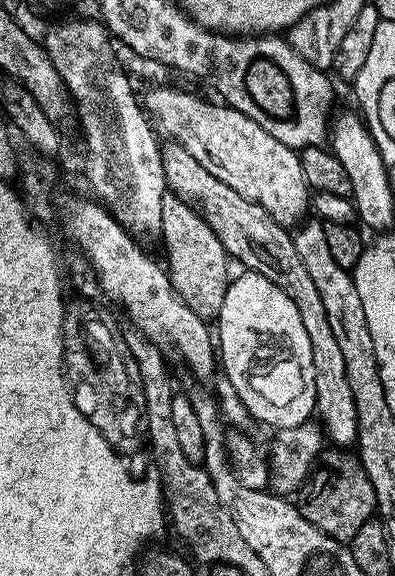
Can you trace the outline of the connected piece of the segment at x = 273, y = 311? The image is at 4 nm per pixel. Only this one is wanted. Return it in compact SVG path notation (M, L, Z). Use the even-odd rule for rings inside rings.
M242 272L242 275L235 277L231 281L230 286L226 290L224 296L224 304L218 309L216 315L216 323L218 322L218 330L216 326L216 350L220 355L220 370L223 370L225 381L232 384L232 388L236 388L236 392L242 395L242 402L250 409L251 419L263 422L271 428L286 429L292 428L298 424L304 424L311 421L312 415L315 413L318 401L316 400L316 368L312 364L312 340L308 340L308 331L304 328L304 320L300 318L300 312L296 308L296 304L288 296L288 292L284 292L277 283L257 272Z

